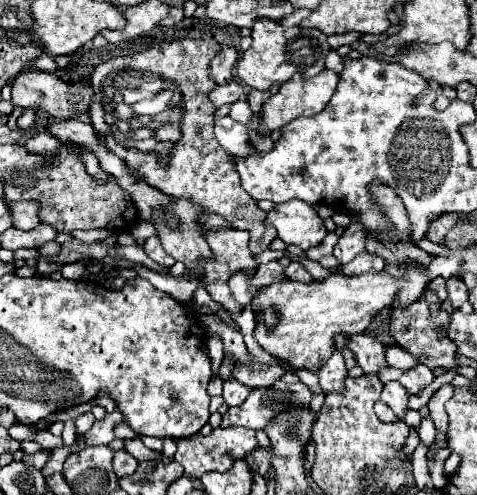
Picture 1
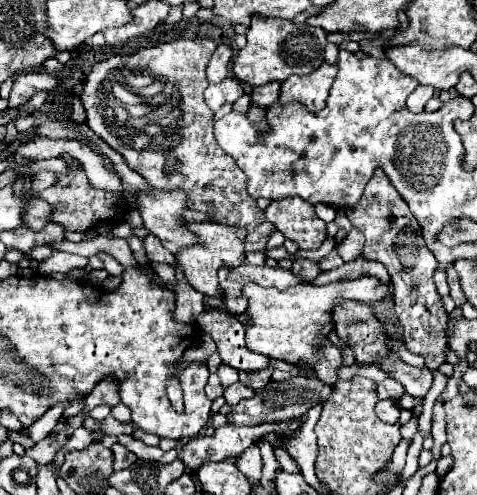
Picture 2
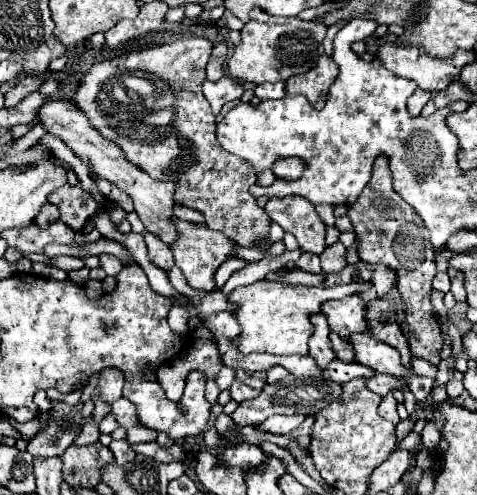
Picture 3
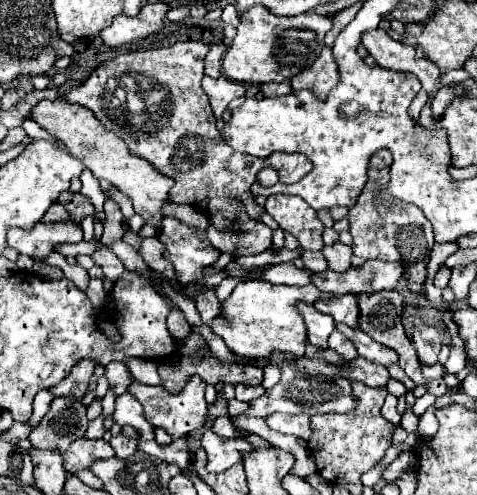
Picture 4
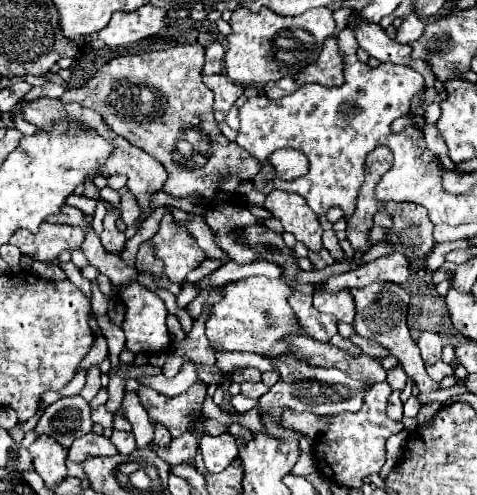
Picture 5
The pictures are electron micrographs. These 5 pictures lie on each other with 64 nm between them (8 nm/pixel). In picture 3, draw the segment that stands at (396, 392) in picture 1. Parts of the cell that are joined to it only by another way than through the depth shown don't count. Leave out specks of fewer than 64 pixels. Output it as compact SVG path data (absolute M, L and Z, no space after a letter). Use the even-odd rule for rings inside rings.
M374 370L374 374L372 374L370 378L366 378L366 384L368 384L368 388L370 388L372 392L376 392L376 394L380 394L380 396L390 394L392 388L402 388L402 390L406 390L404 384L398 382L394 376L388 376L388 374L376 372L376 370Z

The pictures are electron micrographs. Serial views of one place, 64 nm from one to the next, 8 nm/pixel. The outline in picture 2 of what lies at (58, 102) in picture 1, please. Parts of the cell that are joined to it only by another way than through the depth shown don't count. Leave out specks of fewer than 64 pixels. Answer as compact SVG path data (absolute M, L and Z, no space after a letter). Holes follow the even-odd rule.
M26 72L20 74L14 80L10 98L8 98L8 108L18 108L22 104L26 104L38 90L56 90L58 80L46 72Z

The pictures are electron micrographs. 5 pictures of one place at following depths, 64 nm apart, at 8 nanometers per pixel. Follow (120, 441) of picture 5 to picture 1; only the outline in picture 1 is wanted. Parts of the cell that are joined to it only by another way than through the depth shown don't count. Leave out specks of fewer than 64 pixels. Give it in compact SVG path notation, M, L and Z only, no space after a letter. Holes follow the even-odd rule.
M114 450L114 472L118 476L128 476L136 470L138 460L134 456L128 456L126 450Z

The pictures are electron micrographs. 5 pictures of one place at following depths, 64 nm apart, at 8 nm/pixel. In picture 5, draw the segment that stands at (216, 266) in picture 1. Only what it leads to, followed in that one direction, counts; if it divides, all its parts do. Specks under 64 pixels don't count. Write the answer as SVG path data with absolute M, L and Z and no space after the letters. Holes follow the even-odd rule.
M168 212L160 220L160 230L150 238L150 244L154 246L156 258L164 262L164 274L178 284L204 260L204 252L196 240L192 240L184 228L178 228Z

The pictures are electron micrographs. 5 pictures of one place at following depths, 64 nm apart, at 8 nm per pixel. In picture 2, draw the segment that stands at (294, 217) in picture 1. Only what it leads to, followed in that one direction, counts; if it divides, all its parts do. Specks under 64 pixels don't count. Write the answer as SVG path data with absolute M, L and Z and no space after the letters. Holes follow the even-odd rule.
M300 197L273 200L264 214L286 238L294 240L302 250L318 250L326 240L326 222L322 222L314 206Z

